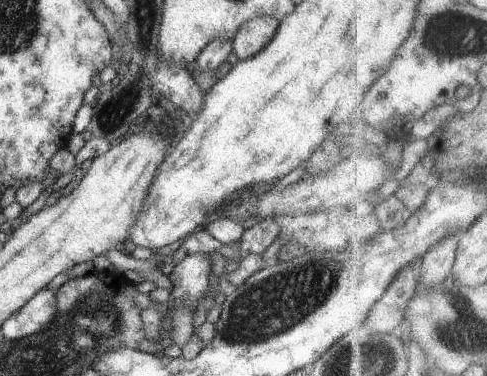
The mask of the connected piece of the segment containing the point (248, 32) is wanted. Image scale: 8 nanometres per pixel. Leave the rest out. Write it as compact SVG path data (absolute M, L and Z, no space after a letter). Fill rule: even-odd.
M269 16L254 17L241 24L232 39L232 51L240 60L257 55L277 33L280 21Z

